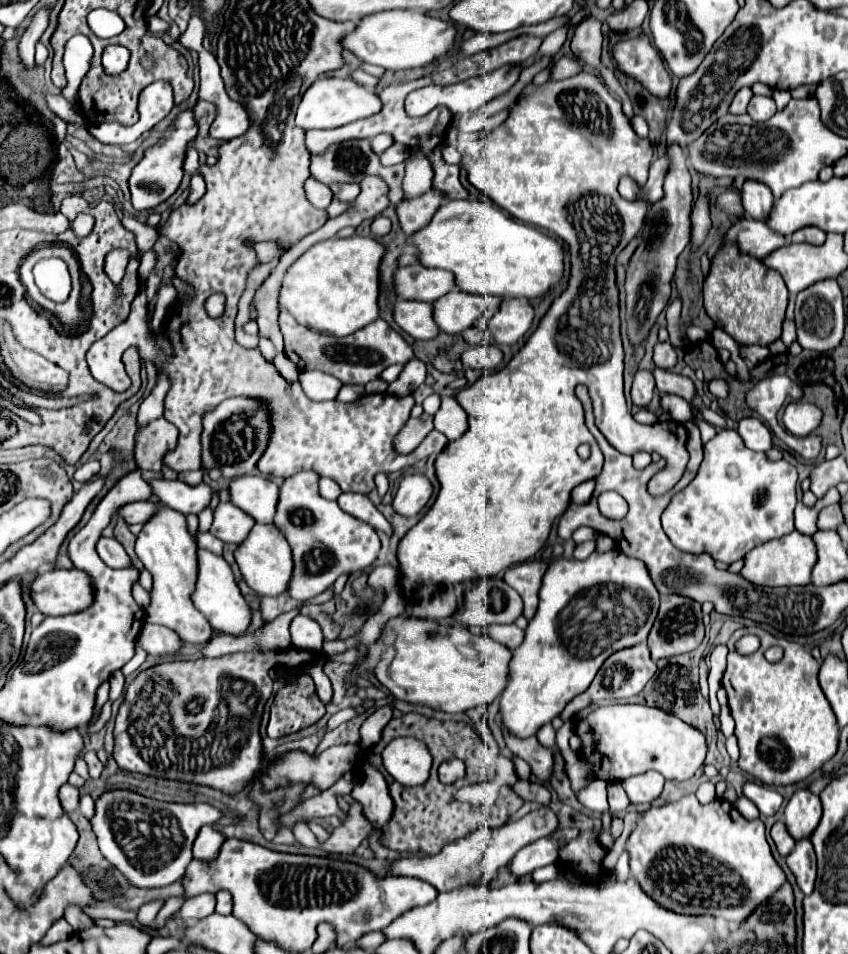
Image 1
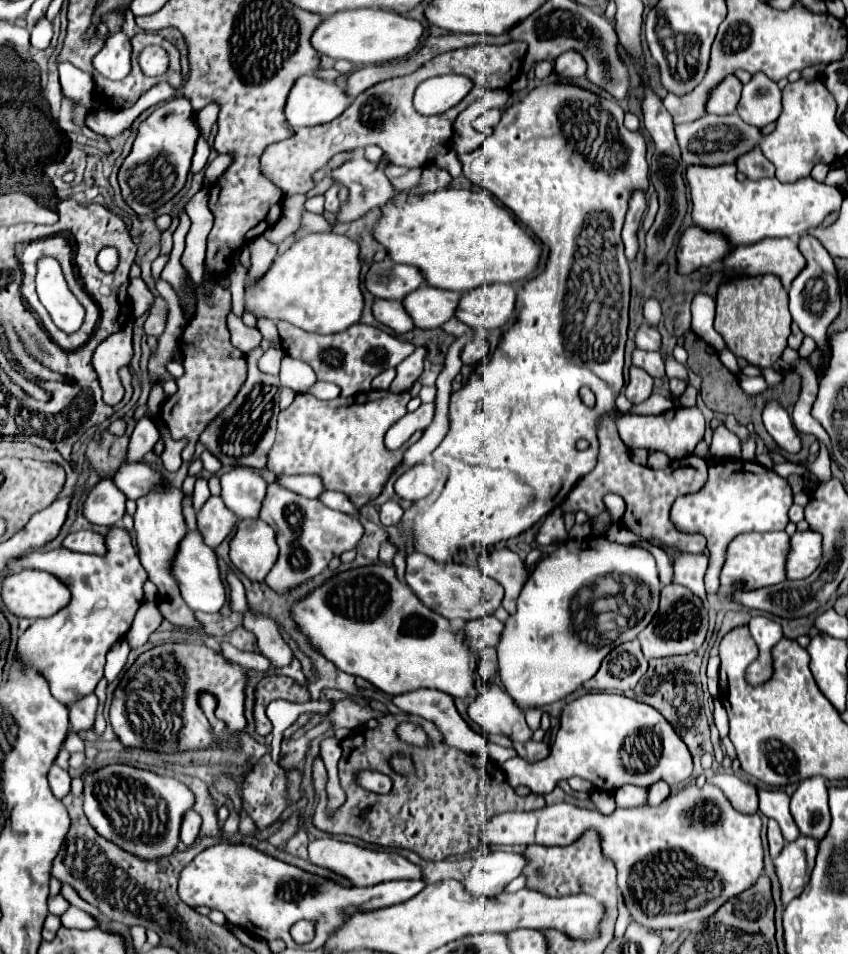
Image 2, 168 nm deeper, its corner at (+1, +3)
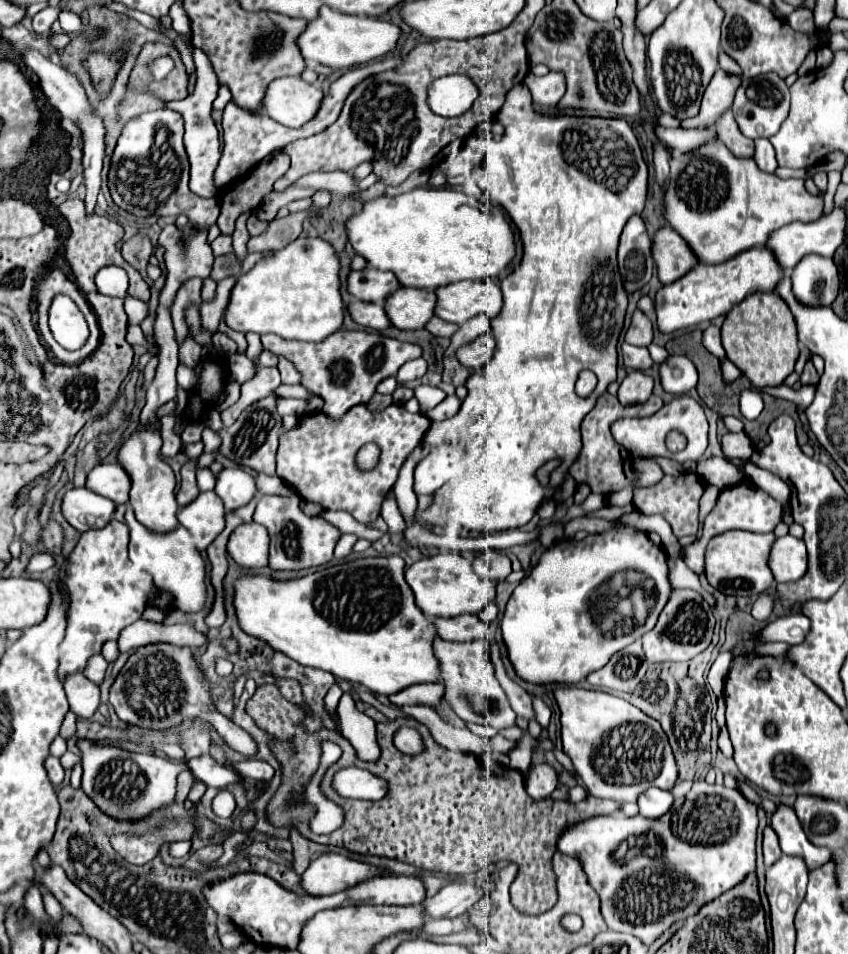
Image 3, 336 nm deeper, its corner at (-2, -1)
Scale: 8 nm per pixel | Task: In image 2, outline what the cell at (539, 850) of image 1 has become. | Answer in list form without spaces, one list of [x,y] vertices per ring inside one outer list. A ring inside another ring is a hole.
[[[488,852],[476,856],[476,864],[462,880],[468,894],[476,898],[492,898],[504,890],[508,882],[522,874],[526,860],[514,852]]]

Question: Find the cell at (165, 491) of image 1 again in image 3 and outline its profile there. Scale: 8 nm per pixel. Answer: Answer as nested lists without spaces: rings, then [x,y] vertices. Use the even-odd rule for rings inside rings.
[[[97,464],[87,474],[87,488],[103,494],[105,498],[127,504],[129,502],[129,490],[131,490],[131,478],[125,472],[121,464]]]

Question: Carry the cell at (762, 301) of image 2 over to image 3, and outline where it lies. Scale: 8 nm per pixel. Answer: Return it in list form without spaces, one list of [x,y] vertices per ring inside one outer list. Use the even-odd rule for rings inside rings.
[[[755,292],[743,302],[735,304],[721,326],[723,348],[727,358],[755,384],[779,386],[793,372],[799,356],[797,326],[787,302],[775,292]]]

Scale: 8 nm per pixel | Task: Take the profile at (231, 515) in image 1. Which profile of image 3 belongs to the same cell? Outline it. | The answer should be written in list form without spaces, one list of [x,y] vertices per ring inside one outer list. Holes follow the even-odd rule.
[[[201,492],[189,506],[179,510],[179,522],[195,538],[195,546],[205,552],[225,528],[225,508],[221,498],[215,492]]]

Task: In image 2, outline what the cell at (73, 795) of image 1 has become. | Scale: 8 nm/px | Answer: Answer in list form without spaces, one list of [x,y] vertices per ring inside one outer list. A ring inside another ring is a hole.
[[[52,764],[50,772],[48,772],[48,782],[50,782],[50,788],[56,798],[64,798],[66,794],[70,794],[70,776],[58,764]]]

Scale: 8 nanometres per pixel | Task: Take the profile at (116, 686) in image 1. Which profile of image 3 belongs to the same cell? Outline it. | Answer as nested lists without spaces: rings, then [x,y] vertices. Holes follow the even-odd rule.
[[[113,640],[105,642],[105,644],[103,644],[101,654],[103,654],[103,658],[105,658],[109,664],[113,664],[113,662],[119,658],[119,648],[117,648],[117,642],[113,642]]]

